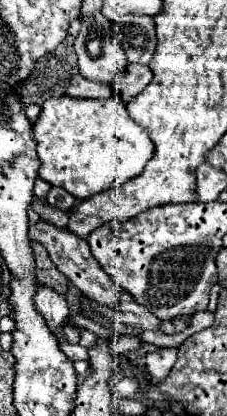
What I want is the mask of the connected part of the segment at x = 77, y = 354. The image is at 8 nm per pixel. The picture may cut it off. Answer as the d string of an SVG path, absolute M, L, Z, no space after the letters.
M65 344L65 346L61 346L61 350L75 362L75 360L89 360L89 354L87 354L87 350L83 348L83 346L79 346L79 344L75 344L75 346L71 346L71 344Z

